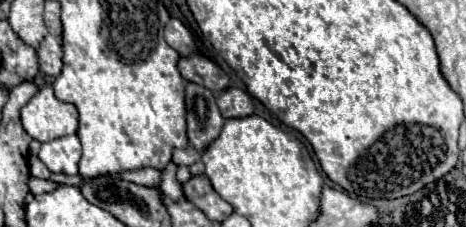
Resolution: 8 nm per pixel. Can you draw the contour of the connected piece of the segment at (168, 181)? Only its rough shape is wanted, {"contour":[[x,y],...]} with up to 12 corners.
{"contour":[[176,163],[162,171],[162,193],[174,201],[184,197],[182,185],[176,181]]}

